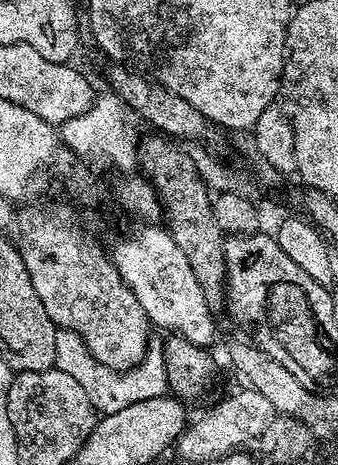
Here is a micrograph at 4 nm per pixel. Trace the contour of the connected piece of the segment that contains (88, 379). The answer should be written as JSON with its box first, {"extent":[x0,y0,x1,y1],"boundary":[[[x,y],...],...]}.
{"extent":[54,344,168,416],"boundary":[[[56,344],[54,345],[54,363],[56,370],[68,373],[80,382],[86,396],[89,397],[91,407],[102,416],[117,413],[118,410],[124,410],[127,406],[135,405],[139,401],[159,397],[168,392],[163,352],[157,347],[148,348],[142,362],[125,371],[111,370],[101,365],[92,355],[81,360],[67,359],[67,355],[63,355],[63,347]]]}

